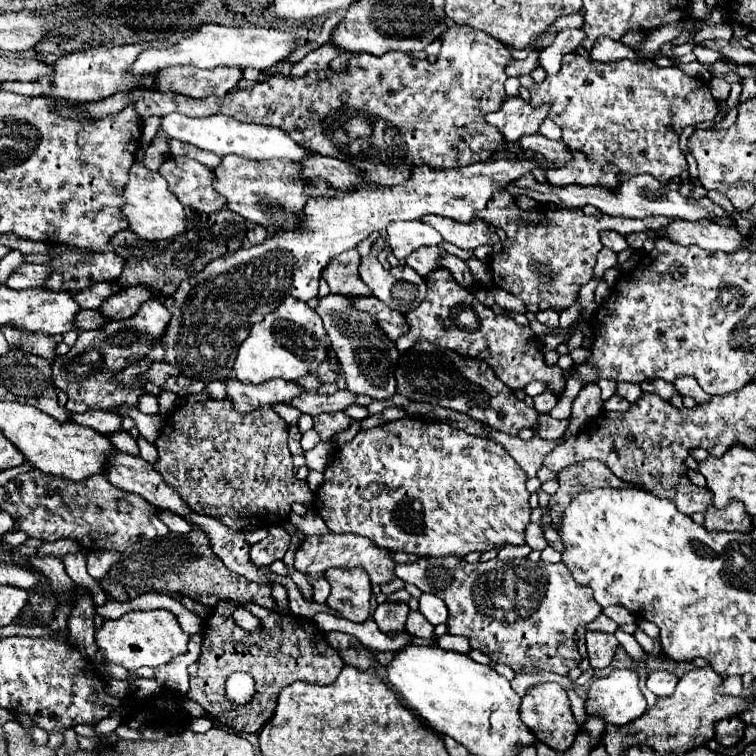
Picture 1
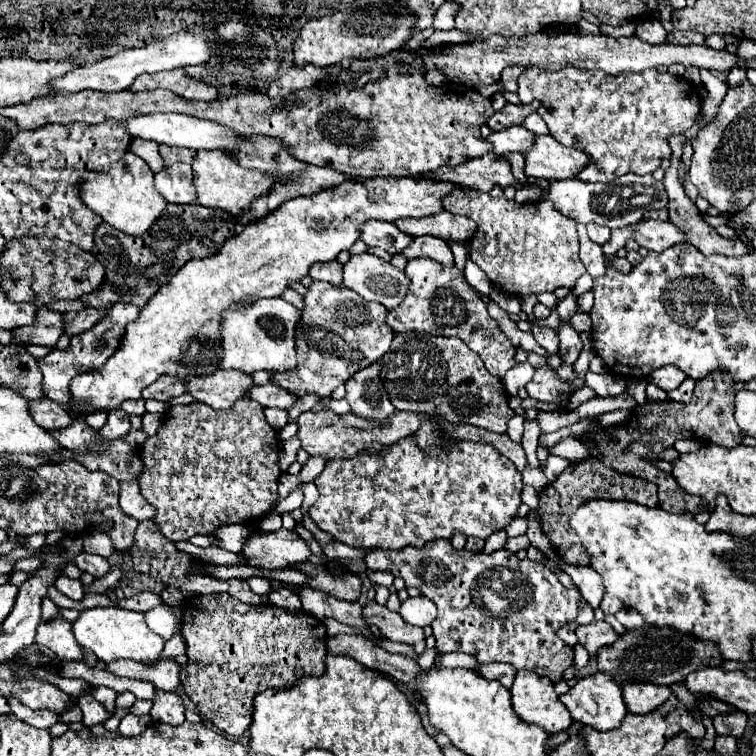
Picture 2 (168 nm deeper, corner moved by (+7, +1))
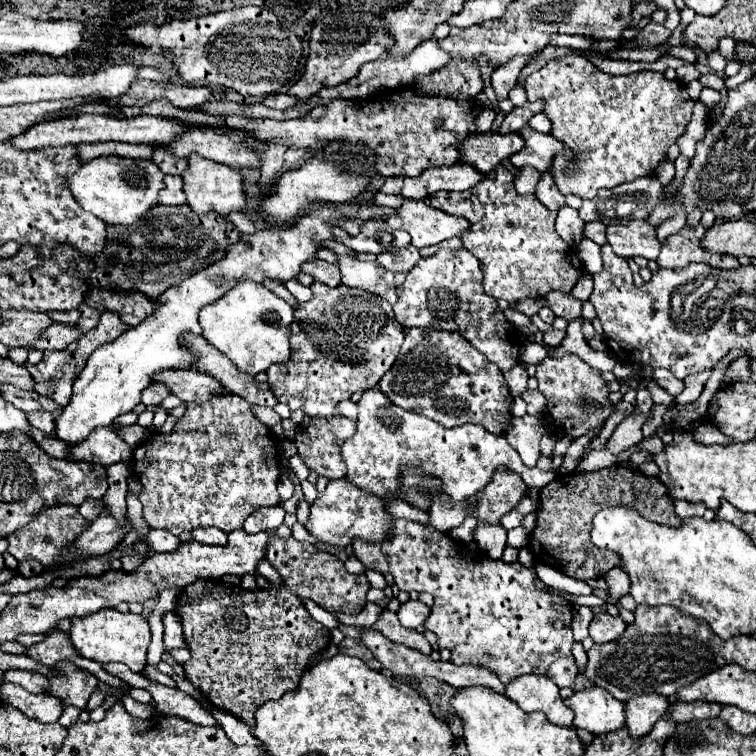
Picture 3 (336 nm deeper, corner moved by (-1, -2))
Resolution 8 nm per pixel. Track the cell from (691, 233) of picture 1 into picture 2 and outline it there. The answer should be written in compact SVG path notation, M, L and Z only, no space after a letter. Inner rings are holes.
M648 219L638 223L636 237L640 247L646 247L648 251L664 251L676 243L684 243L684 231L676 229L670 221L660 221L660 219Z

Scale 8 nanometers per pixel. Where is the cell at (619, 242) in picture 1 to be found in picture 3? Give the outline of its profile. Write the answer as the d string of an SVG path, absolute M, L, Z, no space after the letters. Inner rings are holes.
M588 222L584 224L584 236L596 242L598 246L604 246L606 244L606 226L600 222Z

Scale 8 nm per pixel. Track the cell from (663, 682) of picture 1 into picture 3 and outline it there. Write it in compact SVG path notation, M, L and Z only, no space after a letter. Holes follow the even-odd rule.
M644 694L628 700L624 704L624 712L626 712L626 728L630 736L640 738L648 734L654 728L654 724L662 718L666 708L668 708L668 700L660 694Z

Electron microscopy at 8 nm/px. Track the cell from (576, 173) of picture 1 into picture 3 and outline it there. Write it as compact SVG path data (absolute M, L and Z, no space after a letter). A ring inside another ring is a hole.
M530 126L520 128L518 132L524 140L524 148L516 154L510 156L510 162L520 168L520 166L534 166L540 172L548 172L552 158L564 148L552 134L540 134L532 130Z

